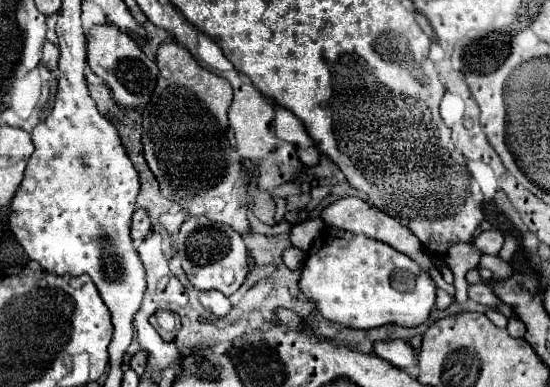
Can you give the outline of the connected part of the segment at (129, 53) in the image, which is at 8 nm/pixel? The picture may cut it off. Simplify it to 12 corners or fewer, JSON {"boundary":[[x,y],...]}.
{"boundary":[[113,23],[87,31],[87,63],[119,107],[151,99],[157,65]]}

